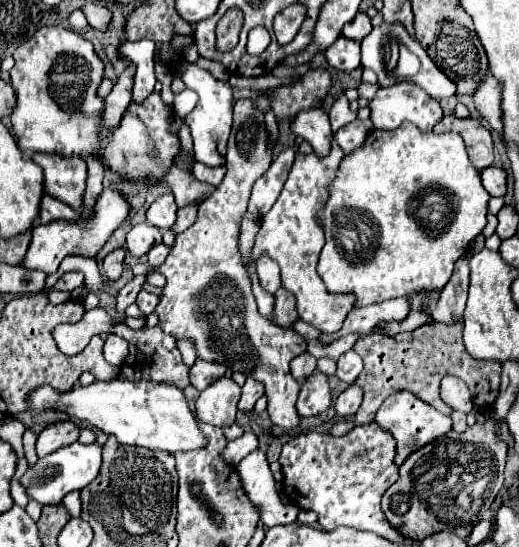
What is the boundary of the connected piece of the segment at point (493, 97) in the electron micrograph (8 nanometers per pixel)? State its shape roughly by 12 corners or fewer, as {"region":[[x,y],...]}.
{"region":[[487,75],[473,95],[477,111],[501,133],[501,87]]}

